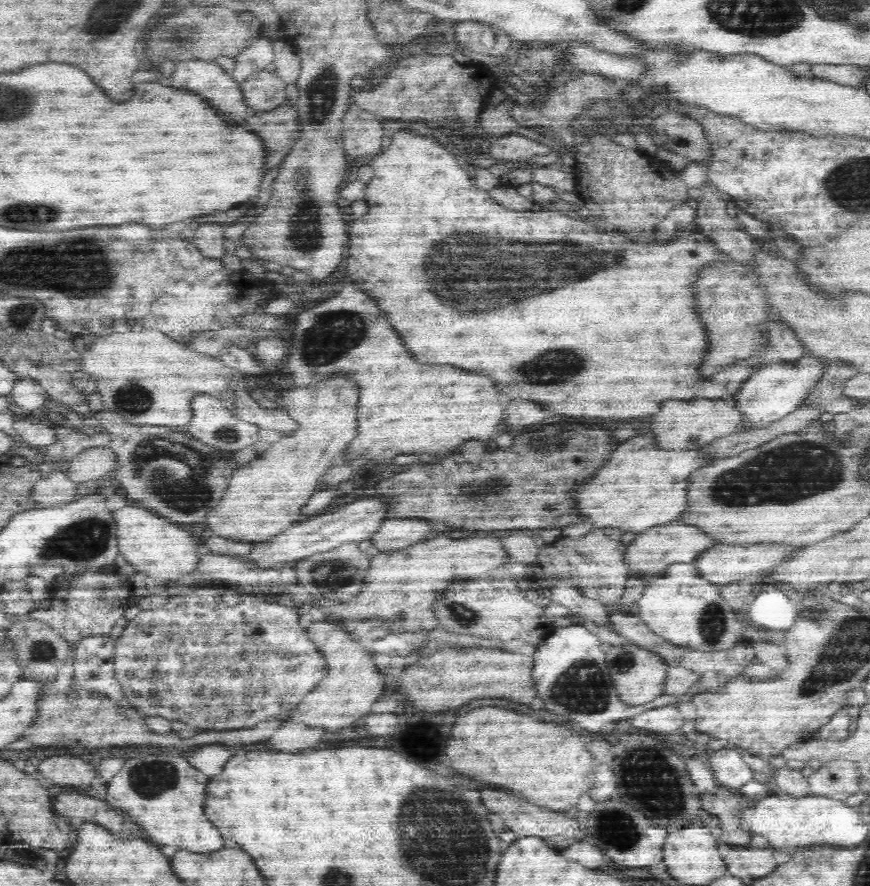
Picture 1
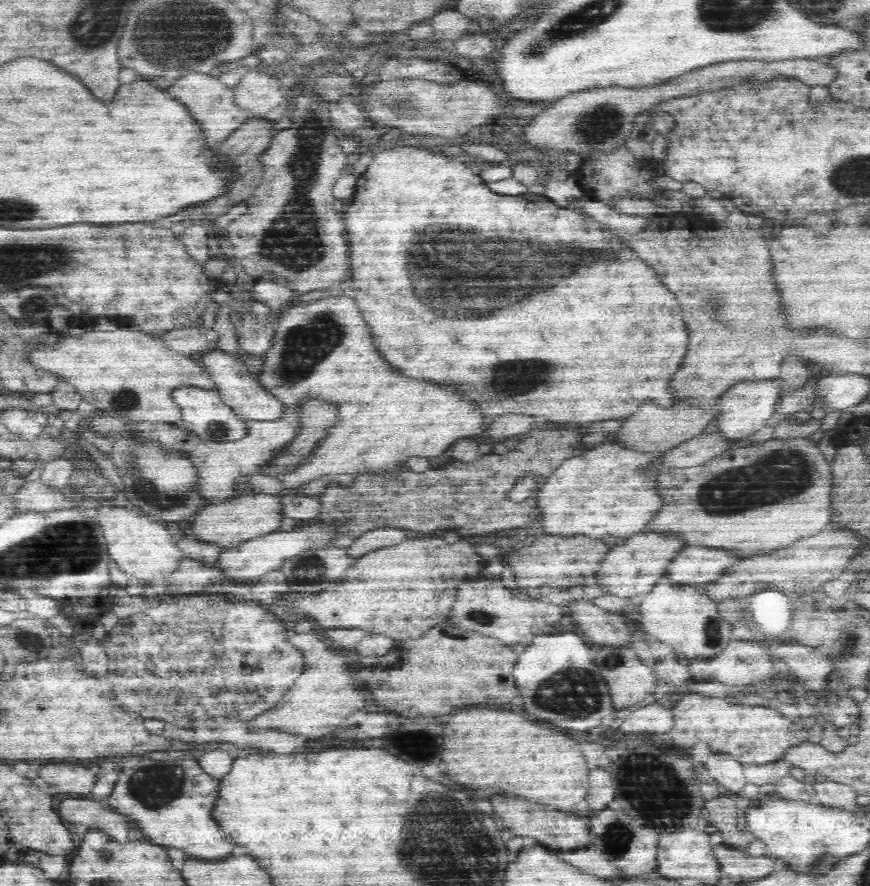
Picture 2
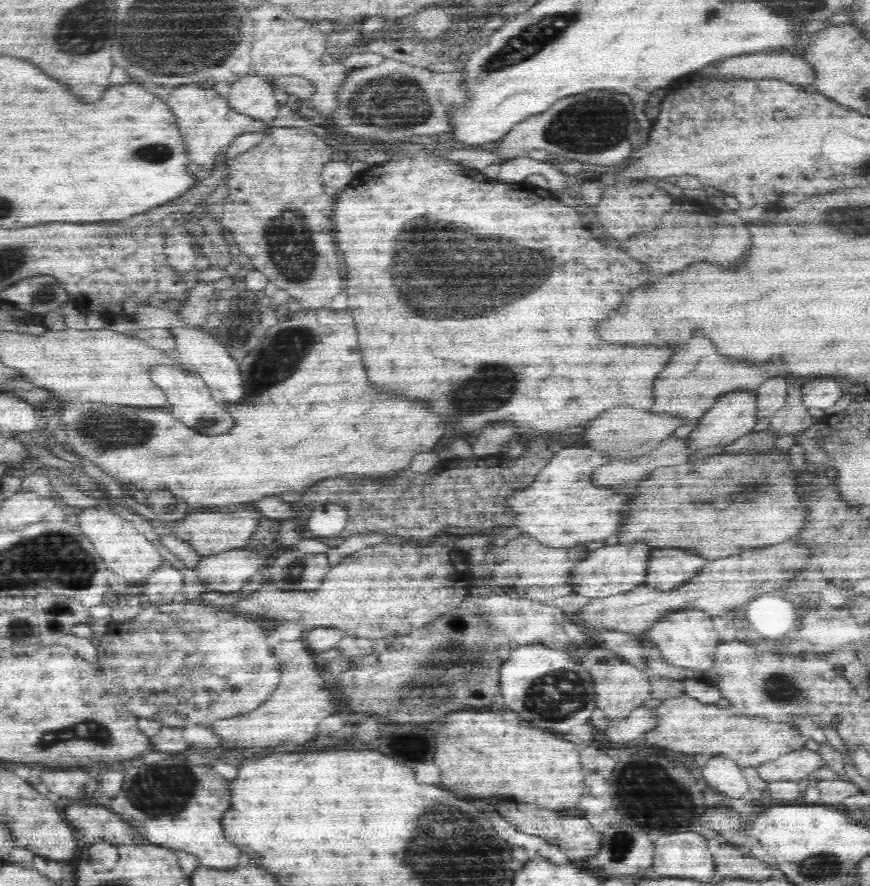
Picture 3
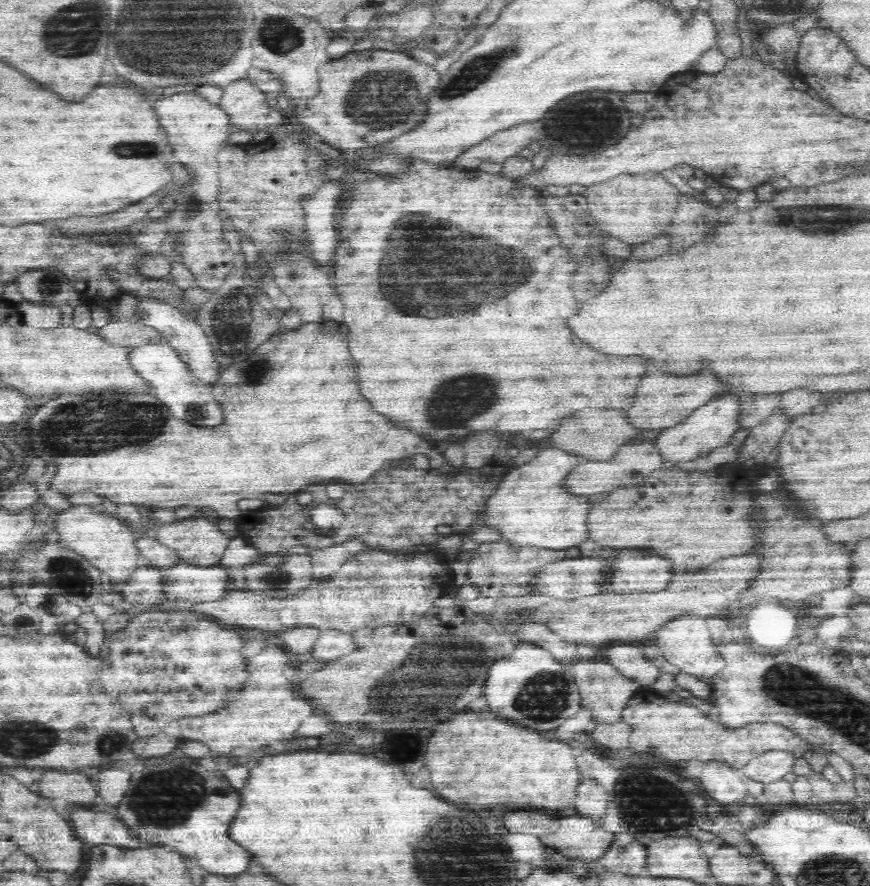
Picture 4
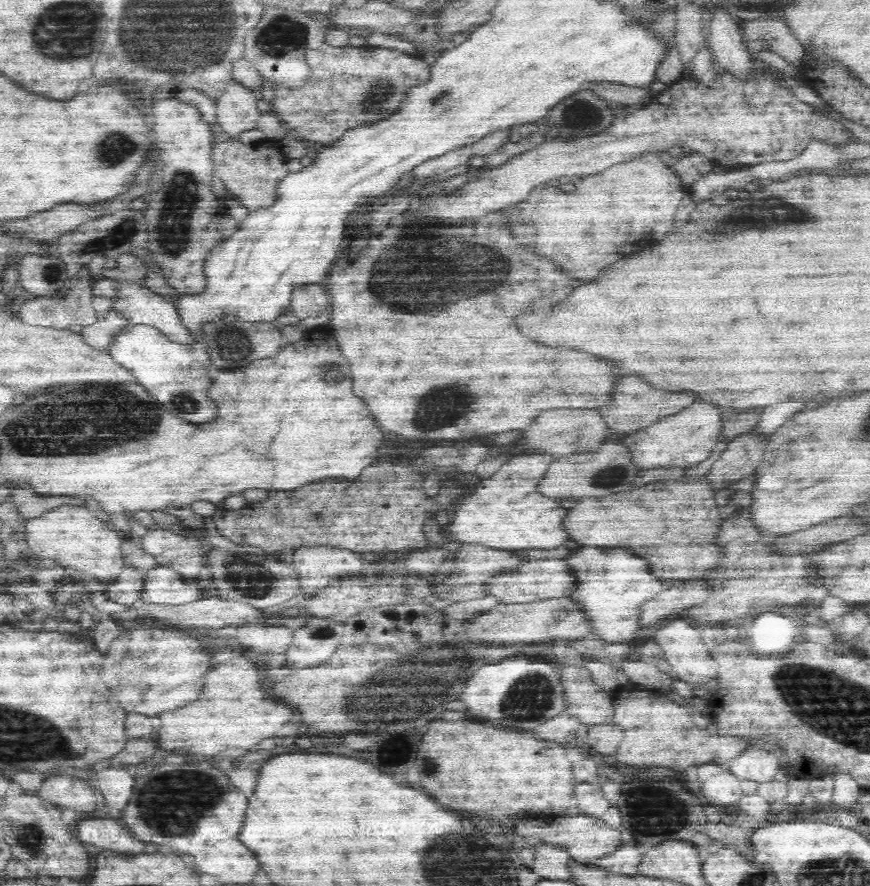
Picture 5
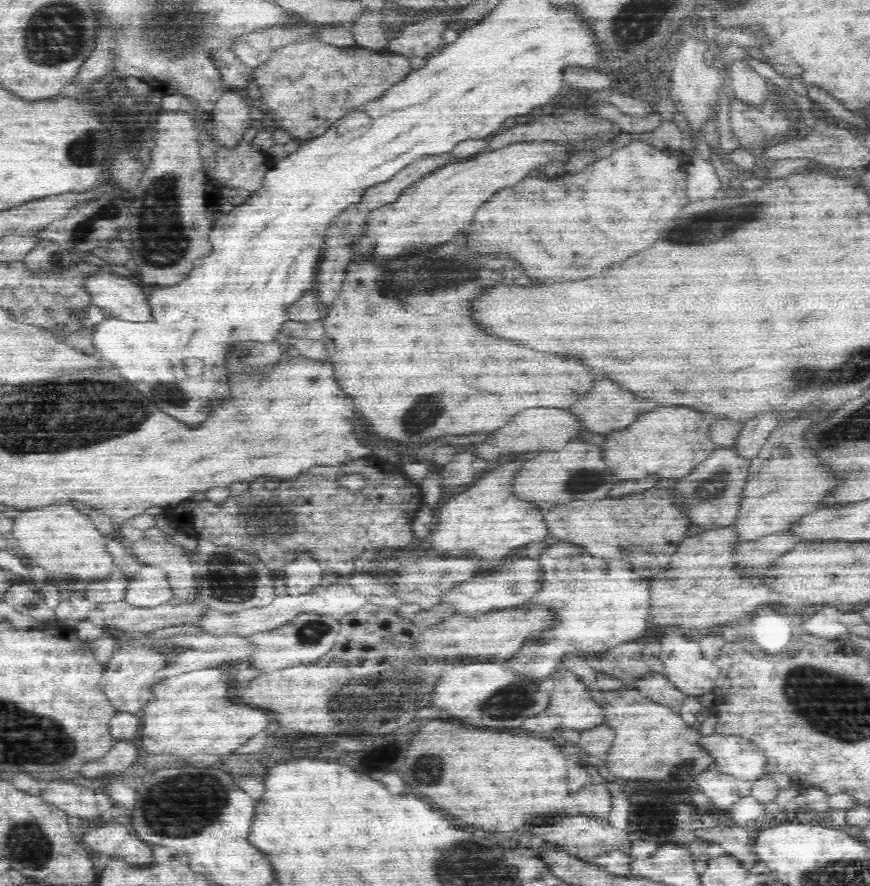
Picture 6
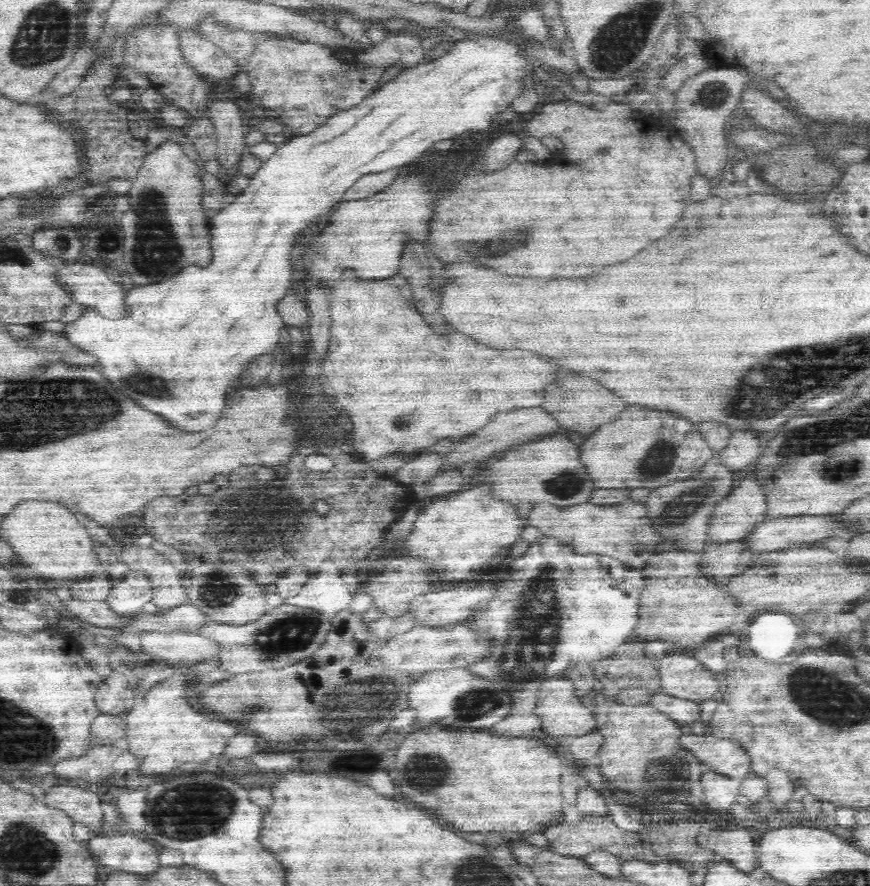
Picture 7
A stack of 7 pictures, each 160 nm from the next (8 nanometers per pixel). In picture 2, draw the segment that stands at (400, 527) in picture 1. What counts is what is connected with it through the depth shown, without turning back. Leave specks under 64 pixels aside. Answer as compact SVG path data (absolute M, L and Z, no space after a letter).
M393 528L374 529L356 537L346 548L346 556L351 559L360 558L372 550L380 547L388 547L406 538L411 538L403 530Z

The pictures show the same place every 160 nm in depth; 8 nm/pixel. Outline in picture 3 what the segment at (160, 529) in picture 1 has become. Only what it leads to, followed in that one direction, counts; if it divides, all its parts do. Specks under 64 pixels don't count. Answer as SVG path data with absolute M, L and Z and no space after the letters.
M84 508L76 515L76 528L81 536L86 537L92 549L102 558L106 568L110 568L114 574L118 574L124 582L138 584L140 580L146 578L158 566L165 564L157 544L150 542L138 532L132 522L127 519L118 518L119 514L112 514L114 510L94 510L94 508Z

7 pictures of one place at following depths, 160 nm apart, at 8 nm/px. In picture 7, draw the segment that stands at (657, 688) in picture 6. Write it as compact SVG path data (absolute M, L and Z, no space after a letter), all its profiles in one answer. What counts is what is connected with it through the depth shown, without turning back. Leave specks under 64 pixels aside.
M662 692L653 695L651 697L650 702L652 702L651 705L654 706L654 708L660 710L660 712L663 712L664 714L668 714L667 717L674 722L678 722L680 726L686 725L686 722L688 722L688 725L690 725L692 724L692 722L698 722L700 718L706 717L706 716L700 716L699 703L696 703L688 699L676 698L670 696L669 694L664 694Z

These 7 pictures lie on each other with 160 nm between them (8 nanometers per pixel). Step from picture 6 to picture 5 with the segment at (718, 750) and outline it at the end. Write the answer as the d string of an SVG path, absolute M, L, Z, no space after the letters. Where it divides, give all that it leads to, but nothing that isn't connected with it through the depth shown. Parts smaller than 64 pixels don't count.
M746 746L748 750L738 752L726 767L739 779L768 782L780 773L776 754L771 750L760 750L763 746Z

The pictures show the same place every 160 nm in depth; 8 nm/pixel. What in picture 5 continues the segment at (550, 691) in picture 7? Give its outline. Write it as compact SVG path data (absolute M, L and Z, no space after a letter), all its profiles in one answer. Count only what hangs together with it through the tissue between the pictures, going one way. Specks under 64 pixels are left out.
M566 666L566 668L560 668L560 674L558 674L560 679L560 685L562 687L562 691L564 691L564 704L566 706L566 708L564 708L564 710L566 710L566 712L563 711L563 714L569 715L570 717L574 717L574 719L576 719L576 721L579 722L579 724L585 724L586 726L590 726L590 725L599 725L599 724L611 724L612 725L612 716L613 716L613 706L612 706L612 700L610 698L610 696L608 696L608 694L614 694L614 693L609 693L607 691L600 691L598 690L598 688L595 687L594 681L592 680L590 674L588 674L588 672L586 672L586 668L574 668L574 666Z

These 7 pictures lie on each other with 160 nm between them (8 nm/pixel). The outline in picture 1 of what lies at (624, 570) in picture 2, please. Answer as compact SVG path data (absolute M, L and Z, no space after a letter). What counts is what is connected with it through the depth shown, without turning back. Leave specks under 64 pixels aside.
M668 523L660 525L641 533L635 533L634 540L626 546L620 562L624 564L626 578L636 578L648 584L652 579L664 574L664 571L674 564L691 564L702 550L712 546L714 541L708 540L700 529L692 526L681 525L680 523Z

